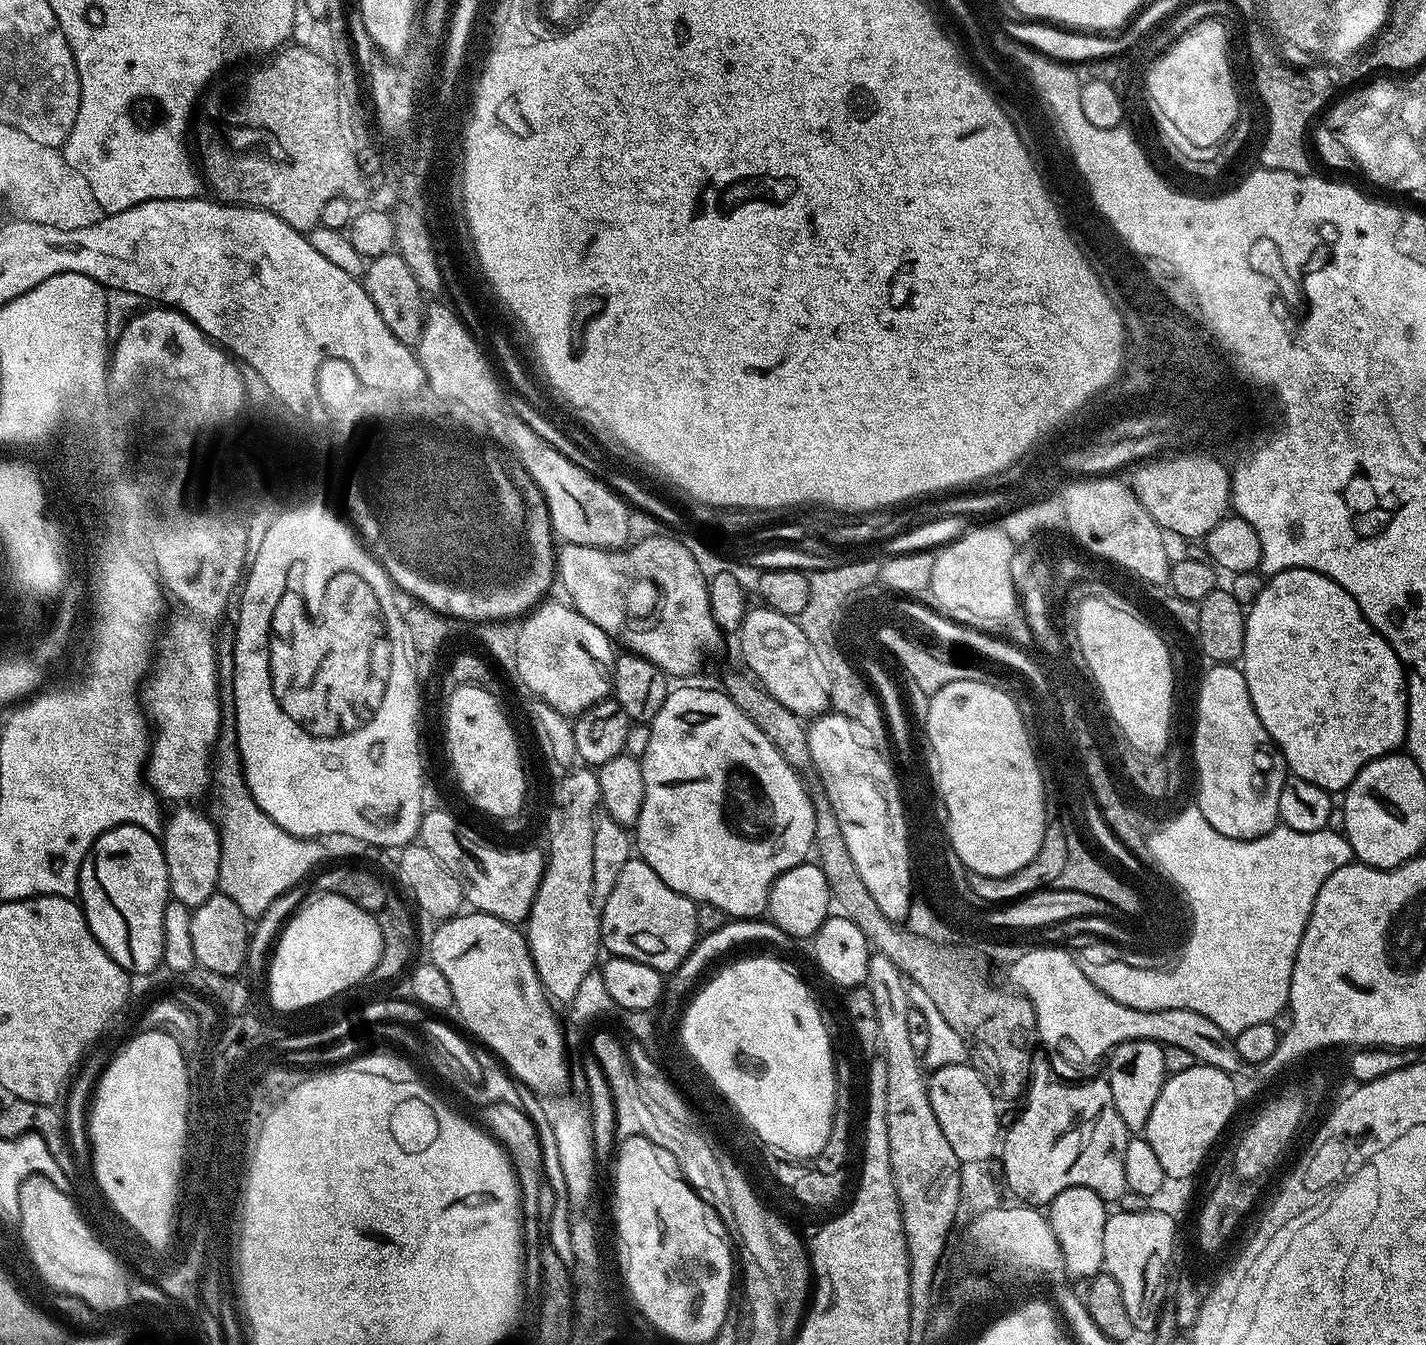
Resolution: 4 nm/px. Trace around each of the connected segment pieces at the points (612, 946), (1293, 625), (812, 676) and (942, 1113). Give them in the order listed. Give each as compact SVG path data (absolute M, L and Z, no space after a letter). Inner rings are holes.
M629 858L602 910L600 942L603 951L642 962L661 974L671 974L697 944L696 906L696 901L670 890L645 860Z
M1291 568L1271 577L1265 583L1244 618L1242 671L1246 686L1250 690L1250 698L1254 702L1254 710L1262 726L1268 731L1268 737L1276 745L1287 771L1298 778L1306 778L1306 782L1314 782L1314 786L1330 794L1343 793L1370 761L1397 751L1405 743L1408 734L1408 685L1404 665L1396 657L1396 651L1388 645L1388 639L1373 628L1349 592L1342 590L1342 586L1338 586L1329 576L1323 576L1320 572L1309 568Z
M749 607L738 639L740 652L744 655L743 667L755 677L760 687L778 698L786 710L801 718L815 718L829 711L828 686L822 675L820 659L793 617L778 614L772 608Z
M971 1063L942 1066L927 1077L927 1086L934 1115L961 1164L991 1161L992 1155L998 1152L1002 1127L1000 1116L996 1113L997 1097L992 1095L979 1068Z

